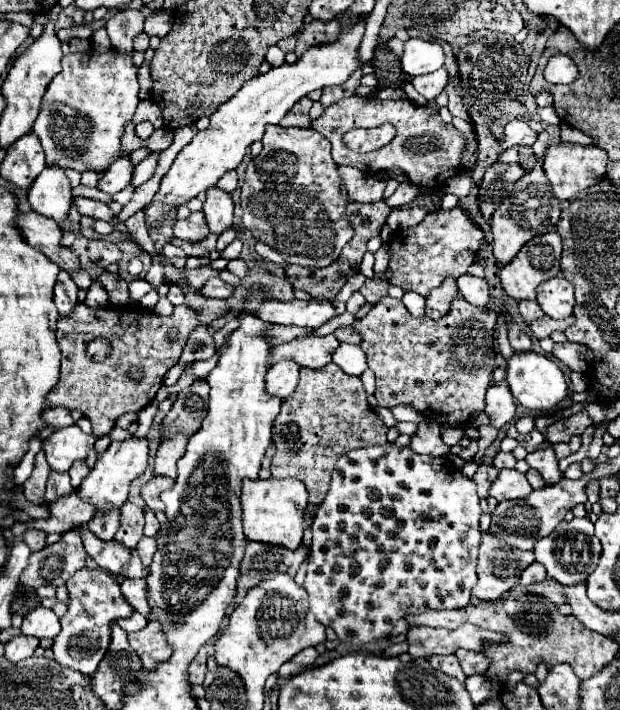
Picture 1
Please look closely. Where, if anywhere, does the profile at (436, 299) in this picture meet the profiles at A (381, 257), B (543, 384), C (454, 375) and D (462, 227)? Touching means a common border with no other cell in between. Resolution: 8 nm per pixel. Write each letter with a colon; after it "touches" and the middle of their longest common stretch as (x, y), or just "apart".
A: apart
B: apart
C: touches (443, 315)
D: touches (440, 284)

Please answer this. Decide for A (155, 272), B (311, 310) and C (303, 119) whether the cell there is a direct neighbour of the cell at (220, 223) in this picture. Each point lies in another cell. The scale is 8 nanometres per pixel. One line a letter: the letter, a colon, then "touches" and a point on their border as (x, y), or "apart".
A: apart
B: apart
C: apart

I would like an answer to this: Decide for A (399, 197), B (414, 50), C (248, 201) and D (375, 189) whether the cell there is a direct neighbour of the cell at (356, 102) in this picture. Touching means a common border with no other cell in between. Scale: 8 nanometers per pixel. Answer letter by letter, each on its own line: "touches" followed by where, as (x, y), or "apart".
A: touches (414, 184)
B: apart
C: touches (329, 142)
D: touches (357, 169)

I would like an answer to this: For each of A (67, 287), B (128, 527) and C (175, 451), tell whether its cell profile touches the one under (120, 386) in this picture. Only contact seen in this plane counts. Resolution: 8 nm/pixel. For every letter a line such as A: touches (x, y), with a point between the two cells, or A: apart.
A: touches (72, 312)
B: apart
C: apart

